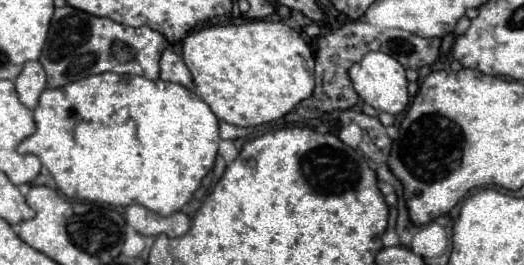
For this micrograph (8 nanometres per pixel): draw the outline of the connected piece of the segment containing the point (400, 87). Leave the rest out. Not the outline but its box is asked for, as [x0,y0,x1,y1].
[349,52,409,114]

